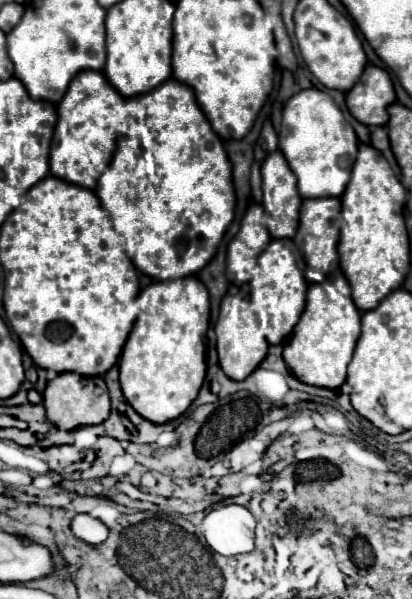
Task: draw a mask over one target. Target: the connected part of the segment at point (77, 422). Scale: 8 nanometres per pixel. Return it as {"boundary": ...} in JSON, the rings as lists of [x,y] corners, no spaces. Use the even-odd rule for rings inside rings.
{"boundary":[[[59,373],[55,379],[47,383],[43,393],[43,405],[47,409],[47,419],[65,431],[83,427],[83,425],[97,425],[109,417],[109,391],[103,377],[83,377],[77,373]]]}

